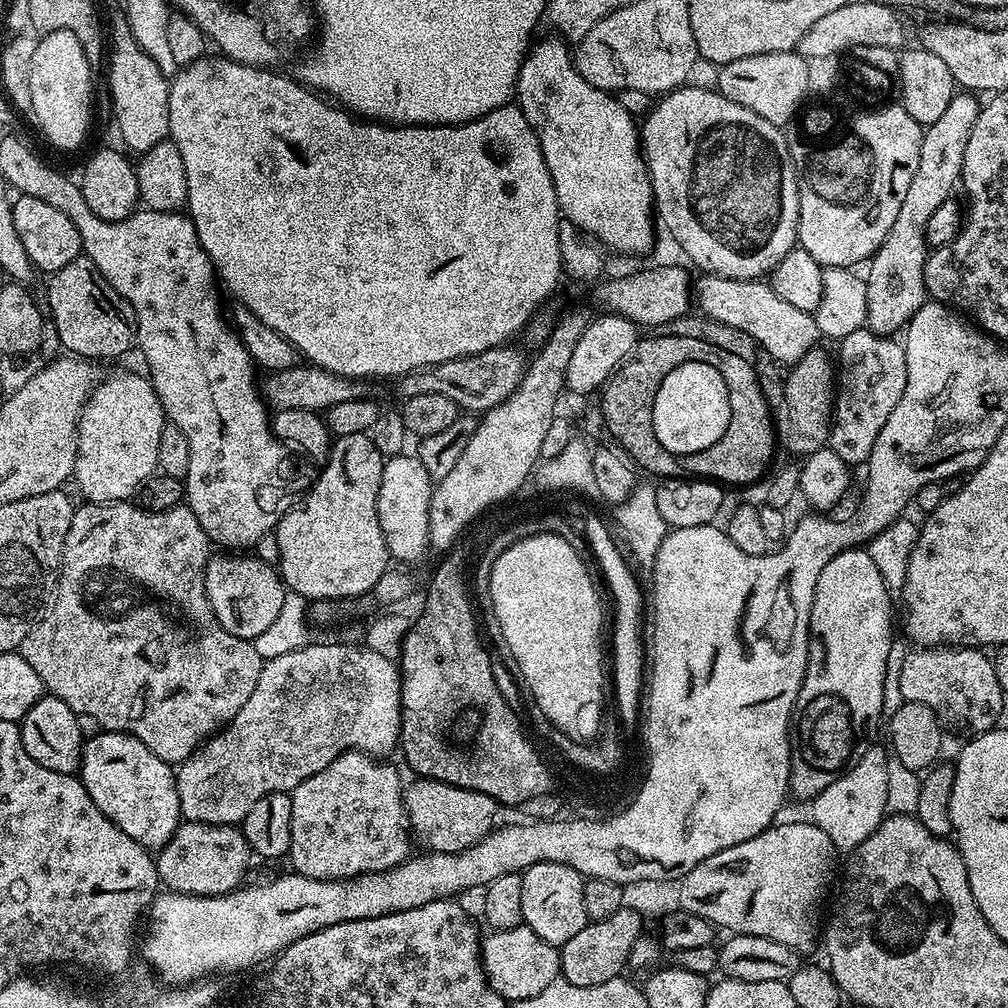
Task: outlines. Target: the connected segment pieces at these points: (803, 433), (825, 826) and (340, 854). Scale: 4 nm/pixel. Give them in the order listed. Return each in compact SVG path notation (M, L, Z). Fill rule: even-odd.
M817 346L802 354L798 363L787 369L785 384L785 422L783 434L779 435L782 448L799 458L814 454L828 443L828 432L832 428L834 397L838 391L838 372L834 360Z
M879 746L868 748L866 754L862 754L862 758L858 758L858 762L854 762L854 766L850 766L850 770L842 774L842 778L830 782L826 790L812 797L810 820L830 836L836 850L856 849L859 844L866 842L866 838L870 838L870 834L874 834L874 830L878 830L878 826L884 820L887 809L886 766L888 758L889 753L885 749L883 752Z
M343 752L326 770L318 770L292 789L290 846L287 859L297 873L315 880L353 880L371 872L385 872L409 859L413 851L410 825L404 811L404 784L392 762L364 752Z

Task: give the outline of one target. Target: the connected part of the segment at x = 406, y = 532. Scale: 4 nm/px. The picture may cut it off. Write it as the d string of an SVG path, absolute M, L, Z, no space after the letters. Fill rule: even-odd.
M401 454L389 456L385 459L382 470L382 486L378 486L378 526L382 526L384 541L388 547L388 555L393 561L401 560L404 564L412 564L424 556L424 551L429 551L428 531L430 530L430 498L434 481L430 474L426 474L426 466L415 454Z

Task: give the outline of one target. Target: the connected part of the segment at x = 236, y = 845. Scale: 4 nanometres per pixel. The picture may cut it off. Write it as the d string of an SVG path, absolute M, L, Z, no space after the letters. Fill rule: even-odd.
M193 820L181 823L176 833L154 856L156 875L167 891L187 896L224 896L241 887L254 853L239 827L231 824L203 824Z

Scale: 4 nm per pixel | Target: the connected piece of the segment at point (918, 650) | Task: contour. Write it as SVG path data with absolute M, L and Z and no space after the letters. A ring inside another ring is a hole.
M967 646L913 647L906 654L899 676L902 698L930 706L949 733L971 738L992 731L1001 723L1006 694L1002 686L998 686L993 657L984 652L987 651Z

